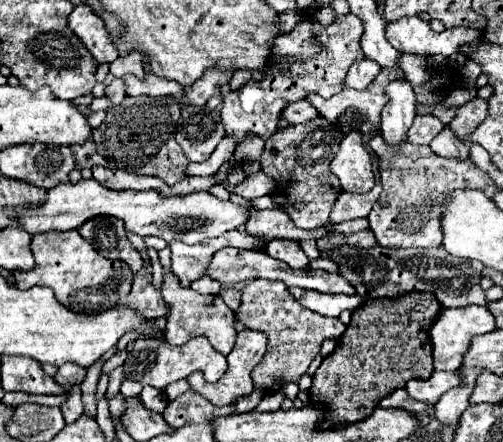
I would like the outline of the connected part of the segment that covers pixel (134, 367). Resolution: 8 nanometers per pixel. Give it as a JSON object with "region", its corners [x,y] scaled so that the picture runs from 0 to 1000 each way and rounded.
{"region":[[[276,765],[260,796],[252,801],[252,814],[245,824],[249,833],[249,851],[256,860],[268,860],[268,864],[280,864],[280,869],[296,869],[304,878],[316,878],[316,882],[328,882],[340,864],[352,864],[360,855],[372,855],[376,846],[384,842],[404,842],[408,860],[412,864],[431,864],[447,837],[451,837],[451,814],[443,801],[427,796],[427,787],[416,778],[412,765],[384,765],[376,769],[372,778],[364,783],[340,783],[324,769],[296,769],[296,765]]]}

